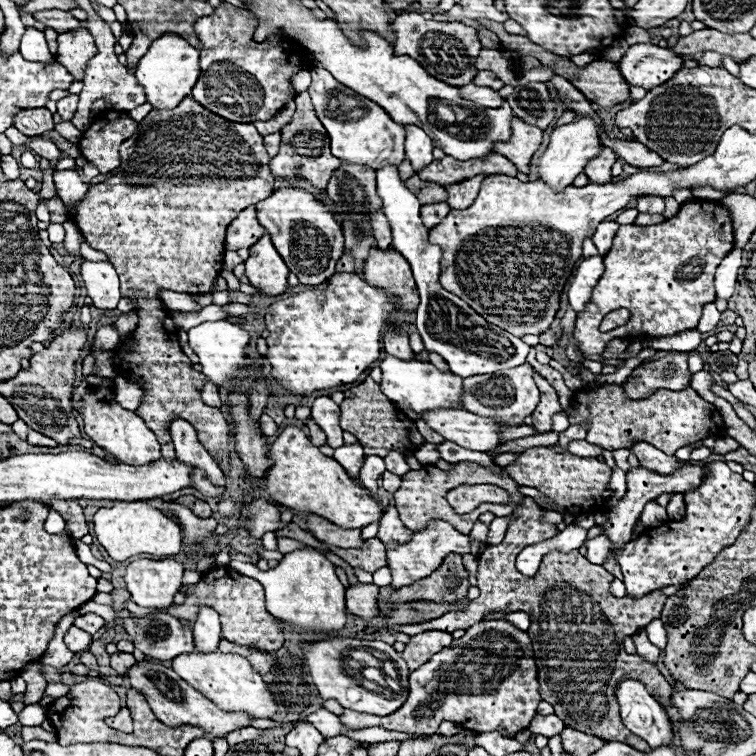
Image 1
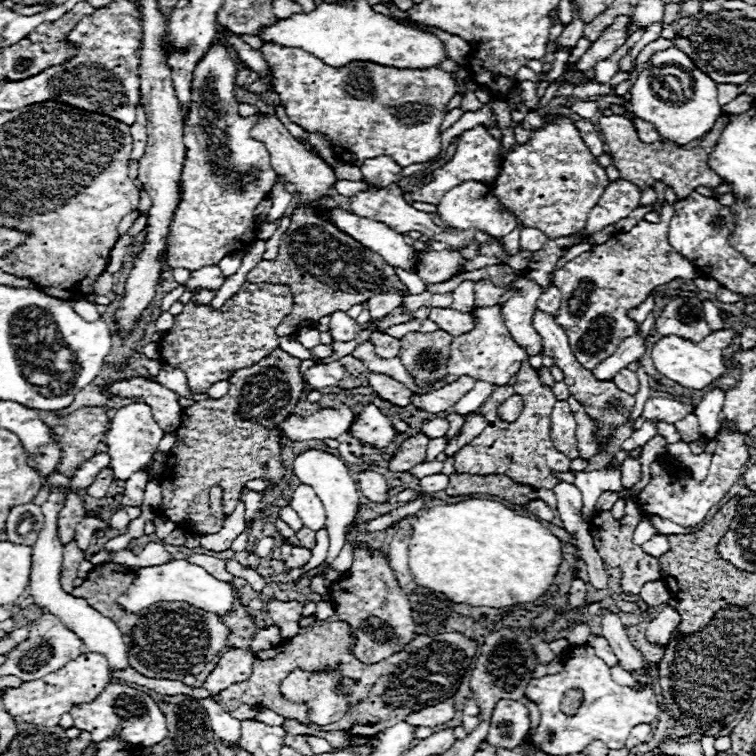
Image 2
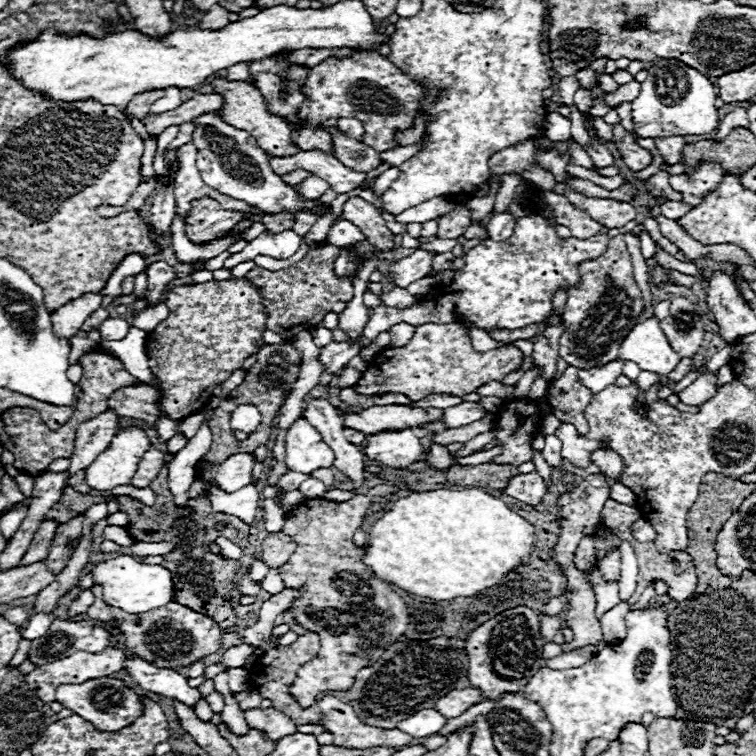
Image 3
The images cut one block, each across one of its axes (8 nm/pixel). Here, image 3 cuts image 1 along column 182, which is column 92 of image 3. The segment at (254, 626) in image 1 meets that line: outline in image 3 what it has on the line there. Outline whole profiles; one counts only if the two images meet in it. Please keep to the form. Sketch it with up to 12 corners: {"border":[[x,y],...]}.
{"border":[[102,600],[86,614],[114,622],[126,650],[158,668],[186,668],[222,646],[220,626],[170,602],[124,614]]}

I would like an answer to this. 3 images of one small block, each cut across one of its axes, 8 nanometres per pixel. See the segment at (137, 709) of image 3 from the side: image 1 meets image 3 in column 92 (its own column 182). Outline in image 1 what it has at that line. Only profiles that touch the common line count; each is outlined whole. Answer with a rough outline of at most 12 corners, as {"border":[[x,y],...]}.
{"border":[[136,662],[126,676],[168,726],[198,726],[208,742],[248,728],[174,670]]}

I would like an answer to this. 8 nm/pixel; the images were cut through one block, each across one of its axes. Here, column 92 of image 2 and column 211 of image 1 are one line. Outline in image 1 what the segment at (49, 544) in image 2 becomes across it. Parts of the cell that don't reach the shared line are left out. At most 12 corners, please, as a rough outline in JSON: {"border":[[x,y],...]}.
{"border":[[202,606],[192,624],[198,652],[218,650],[220,618]]}

